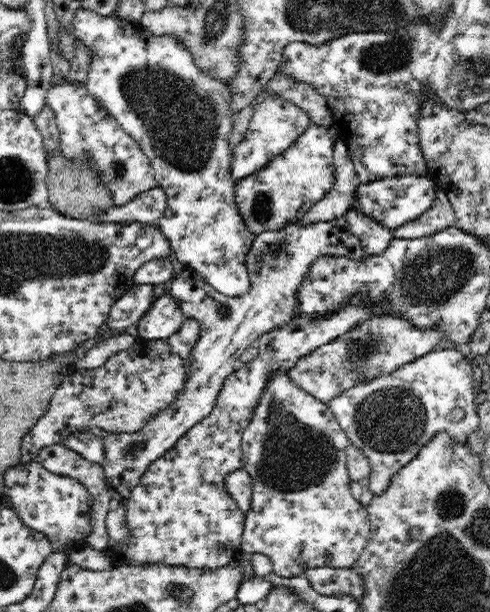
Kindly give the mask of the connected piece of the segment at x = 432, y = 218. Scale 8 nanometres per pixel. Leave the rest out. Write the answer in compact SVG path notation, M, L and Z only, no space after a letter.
M436 188L433 207L427 209L417 219L395 228L394 237L402 239L415 239L419 236L428 236L447 226L455 226L455 215L449 197L445 191Z

